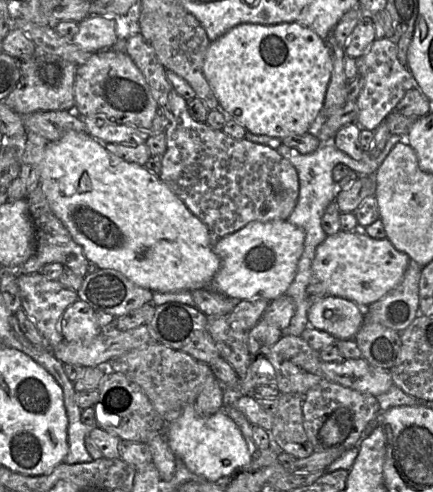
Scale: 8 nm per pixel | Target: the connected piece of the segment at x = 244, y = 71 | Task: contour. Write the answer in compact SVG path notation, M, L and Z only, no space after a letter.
M296 22L281 23L277 25L262 25L254 23L239 24L210 43L203 66L204 76L214 91L220 107L224 111L229 113L232 118L245 127L248 132L280 139L288 136L303 135L307 132L310 133L308 130L315 127L316 118L323 107L326 90L331 77L331 71L332 63L324 39L319 37L308 26Z

